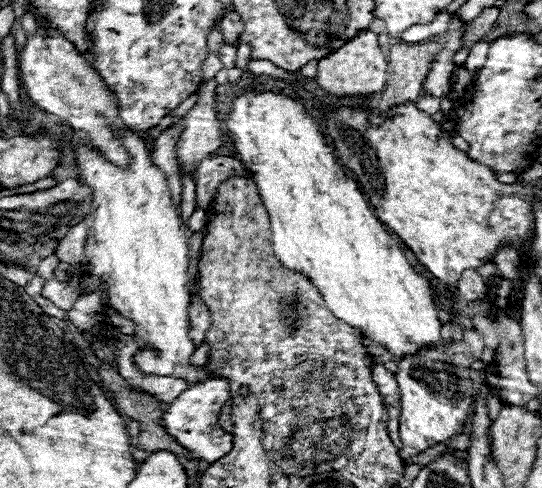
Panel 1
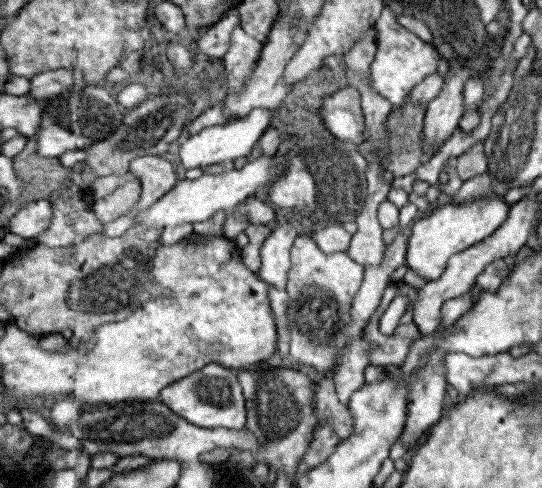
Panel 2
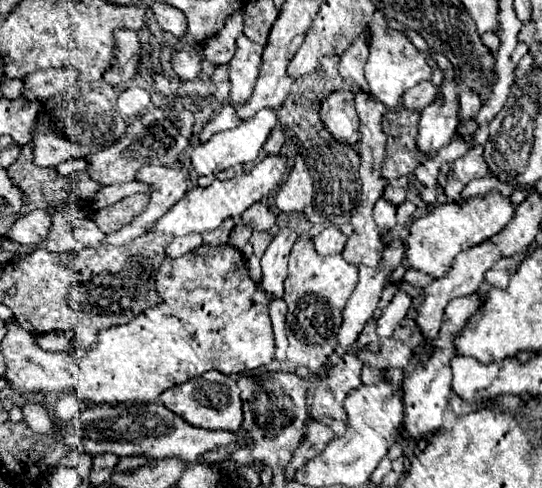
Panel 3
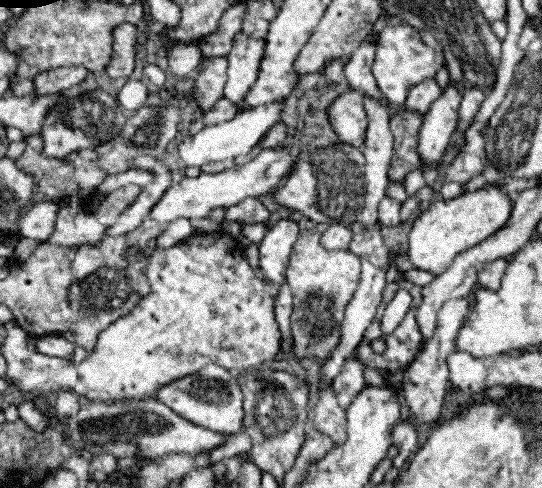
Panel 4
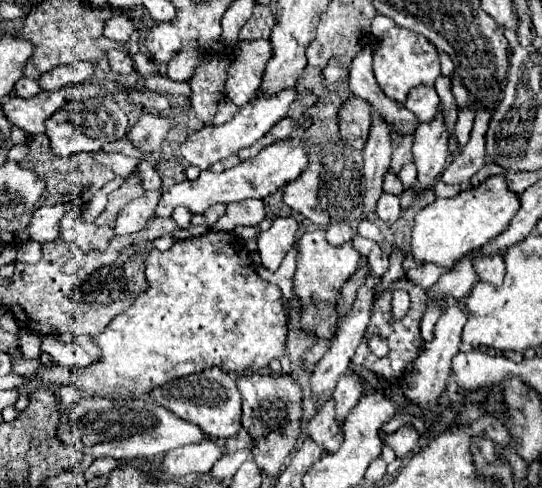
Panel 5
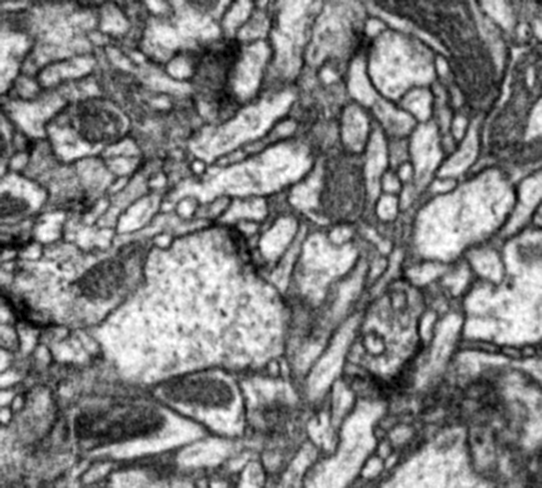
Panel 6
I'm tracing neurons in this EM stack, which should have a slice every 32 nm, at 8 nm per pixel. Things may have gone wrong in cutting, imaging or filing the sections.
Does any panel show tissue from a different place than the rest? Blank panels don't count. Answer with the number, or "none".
1

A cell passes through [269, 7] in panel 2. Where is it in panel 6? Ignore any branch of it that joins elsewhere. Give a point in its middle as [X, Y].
[259, 26]

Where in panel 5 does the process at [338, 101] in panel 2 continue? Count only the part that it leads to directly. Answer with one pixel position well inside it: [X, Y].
[355, 116]

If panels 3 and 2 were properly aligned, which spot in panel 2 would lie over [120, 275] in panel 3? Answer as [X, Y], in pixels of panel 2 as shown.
[117, 268]

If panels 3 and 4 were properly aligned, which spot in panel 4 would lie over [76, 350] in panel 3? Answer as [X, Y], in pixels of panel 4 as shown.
[74, 351]

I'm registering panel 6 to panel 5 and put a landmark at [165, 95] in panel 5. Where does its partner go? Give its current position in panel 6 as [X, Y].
[166, 93]

